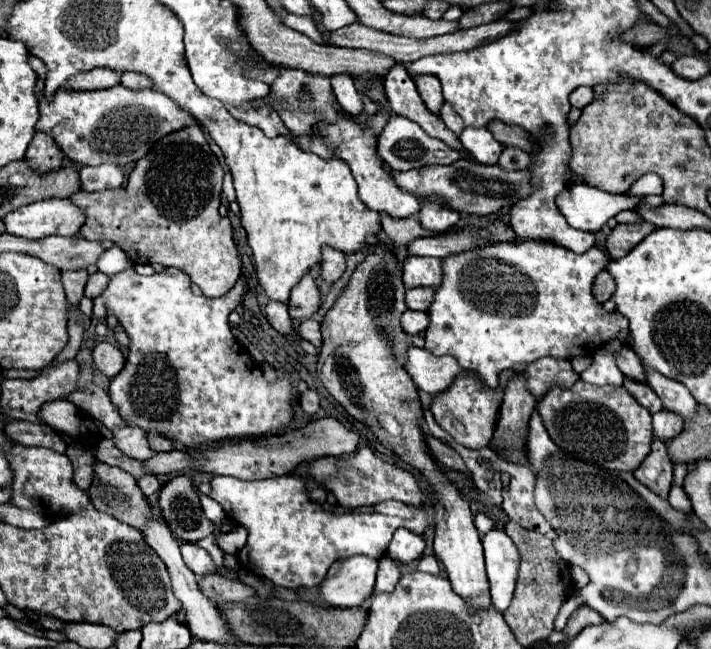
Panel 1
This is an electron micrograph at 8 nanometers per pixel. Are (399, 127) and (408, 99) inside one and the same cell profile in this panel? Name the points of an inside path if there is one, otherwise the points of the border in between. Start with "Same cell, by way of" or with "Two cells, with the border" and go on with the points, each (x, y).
Two cells, with the border (393, 114), (413, 120), (432, 138), (442, 140), (446, 146), (460, 151), (463, 154), (463, 159)

